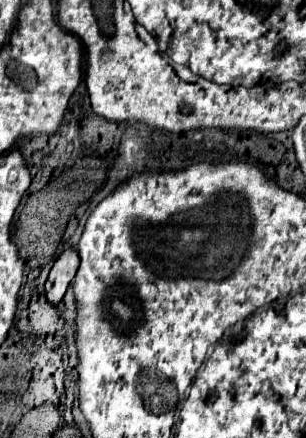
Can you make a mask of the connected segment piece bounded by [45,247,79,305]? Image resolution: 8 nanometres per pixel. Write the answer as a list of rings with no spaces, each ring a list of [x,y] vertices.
[[[65,247],[63,253],[55,259],[49,279],[45,283],[45,295],[49,303],[57,305],[63,299],[69,283],[77,273],[77,267],[79,267],[79,253],[73,247]]]

